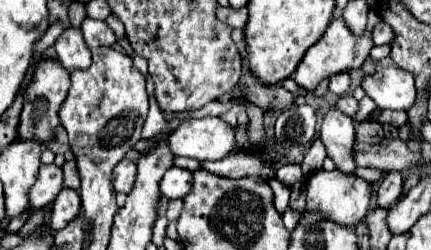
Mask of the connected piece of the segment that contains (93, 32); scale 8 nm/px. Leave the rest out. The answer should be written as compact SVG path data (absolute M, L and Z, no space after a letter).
M85 19L81 25L81 31L85 35L85 43L89 49L97 49L101 45L111 47L115 43L115 33L107 27L105 21L97 21L97 19Z

